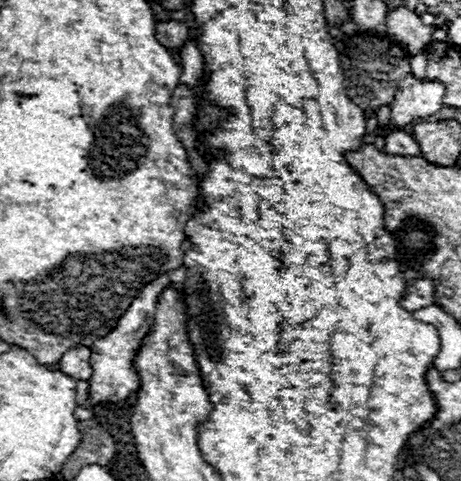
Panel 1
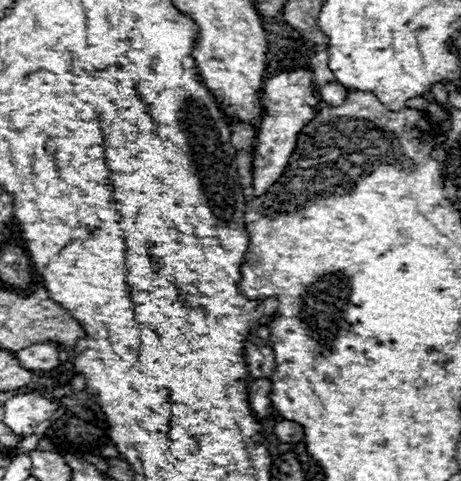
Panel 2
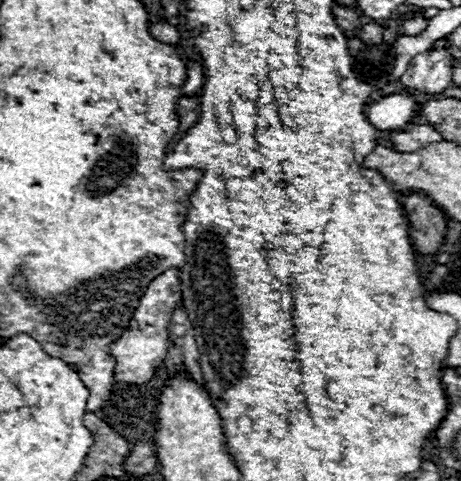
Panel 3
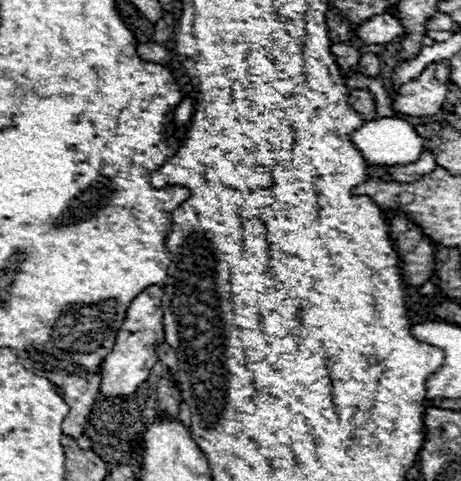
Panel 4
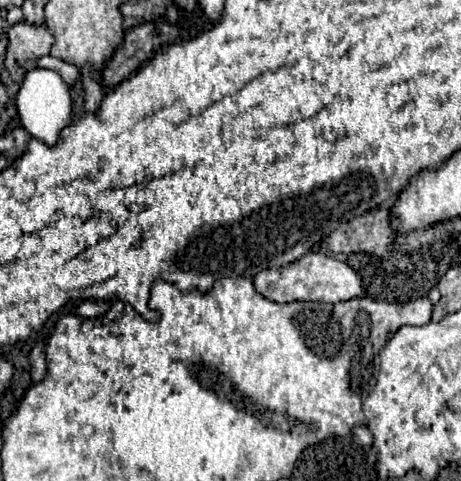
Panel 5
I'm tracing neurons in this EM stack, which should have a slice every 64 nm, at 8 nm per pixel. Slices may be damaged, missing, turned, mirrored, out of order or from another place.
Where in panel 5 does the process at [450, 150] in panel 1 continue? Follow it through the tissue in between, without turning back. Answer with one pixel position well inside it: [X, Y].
[27, 43]

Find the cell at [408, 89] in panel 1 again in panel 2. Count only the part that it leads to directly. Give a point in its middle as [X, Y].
[28, 413]

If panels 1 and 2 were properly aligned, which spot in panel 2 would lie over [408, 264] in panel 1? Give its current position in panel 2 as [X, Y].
[18, 237]

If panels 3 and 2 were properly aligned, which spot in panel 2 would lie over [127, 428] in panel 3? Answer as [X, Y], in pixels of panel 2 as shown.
[285, 34]

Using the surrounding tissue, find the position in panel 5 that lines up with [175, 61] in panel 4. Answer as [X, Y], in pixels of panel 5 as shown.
[38, 335]

